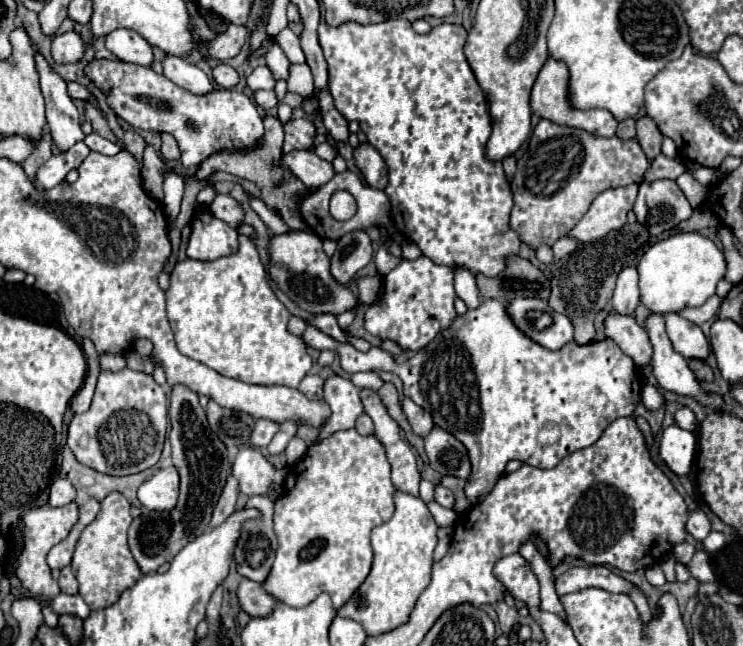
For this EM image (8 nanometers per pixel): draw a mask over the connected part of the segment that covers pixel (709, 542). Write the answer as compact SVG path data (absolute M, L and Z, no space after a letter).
M711 530L709 536L703 540L703 546L705 546L707 552L713 554L713 552L717 552L725 542L727 542L727 536L725 536L723 532L715 532L715 530Z

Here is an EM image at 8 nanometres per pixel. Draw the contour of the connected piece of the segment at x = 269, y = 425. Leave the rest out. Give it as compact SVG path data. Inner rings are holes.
M265 418L257 420L255 428L253 428L251 444L257 446L257 448L267 448L269 442L271 442L271 438L279 432L279 428L281 428L281 424L277 424L273 420L265 420Z

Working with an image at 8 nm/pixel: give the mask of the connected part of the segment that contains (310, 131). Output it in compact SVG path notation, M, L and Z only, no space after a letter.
M307 118L289 120L289 122L285 124L283 154L293 152L293 150L311 150L315 136L317 136L317 126L315 126L315 122L307 120Z

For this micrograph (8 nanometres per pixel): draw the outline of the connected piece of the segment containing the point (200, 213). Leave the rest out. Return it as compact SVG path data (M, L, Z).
M207 206L197 208L191 220L191 236L187 256L193 260L217 260L231 256L239 248L239 234L235 228L219 218L211 218Z

